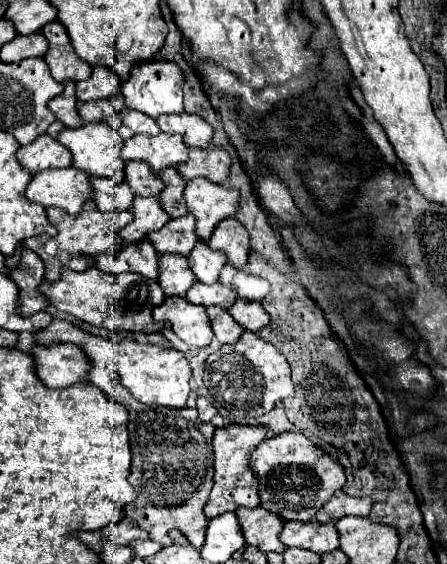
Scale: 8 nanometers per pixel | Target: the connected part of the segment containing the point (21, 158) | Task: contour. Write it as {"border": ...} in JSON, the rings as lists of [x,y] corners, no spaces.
{"border":[[[42,134],[28,146],[20,146],[16,158],[30,174],[38,174],[48,168],[68,168],[72,164],[70,152],[48,134]]]}

